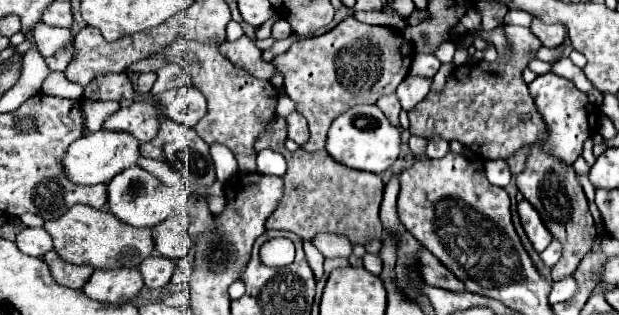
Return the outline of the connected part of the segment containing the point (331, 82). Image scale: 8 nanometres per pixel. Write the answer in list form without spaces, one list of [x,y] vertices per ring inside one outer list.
[[[354,16],[344,18],[334,30],[322,36],[300,38],[284,54],[276,56],[274,64],[284,74],[284,90],[298,104],[298,112],[308,120],[310,140],[304,146],[304,150],[308,152],[322,150],[326,146],[326,136],[332,120],[342,112],[346,112],[346,108],[352,108],[354,104],[376,104],[380,96],[396,92],[398,84],[408,76],[412,60],[414,60],[414,46],[396,28],[370,26],[358,22]]]

